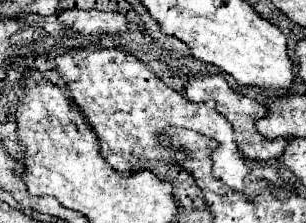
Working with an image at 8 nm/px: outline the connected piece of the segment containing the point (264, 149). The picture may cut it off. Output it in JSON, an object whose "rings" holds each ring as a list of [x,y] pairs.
{"rings":[[[211,76],[211,78],[203,78],[203,80],[191,80],[187,86],[185,86],[185,96],[189,101],[202,103],[208,99],[213,99],[217,104],[217,112],[225,114],[227,120],[233,124],[233,130],[235,130],[235,144],[239,146],[241,154],[247,158],[247,160],[257,160],[257,162],[269,162],[269,160],[277,160],[281,156],[281,152],[285,150],[287,146],[287,140],[279,138],[279,140],[267,140],[263,138],[257,128],[255,128],[255,122],[259,118],[265,118],[269,116],[267,108],[261,106],[259,102],[247,98],[247,96],[239,96],[237,92],[233,92],[227,84],[227,80],[219,78],[219,76]]]}

